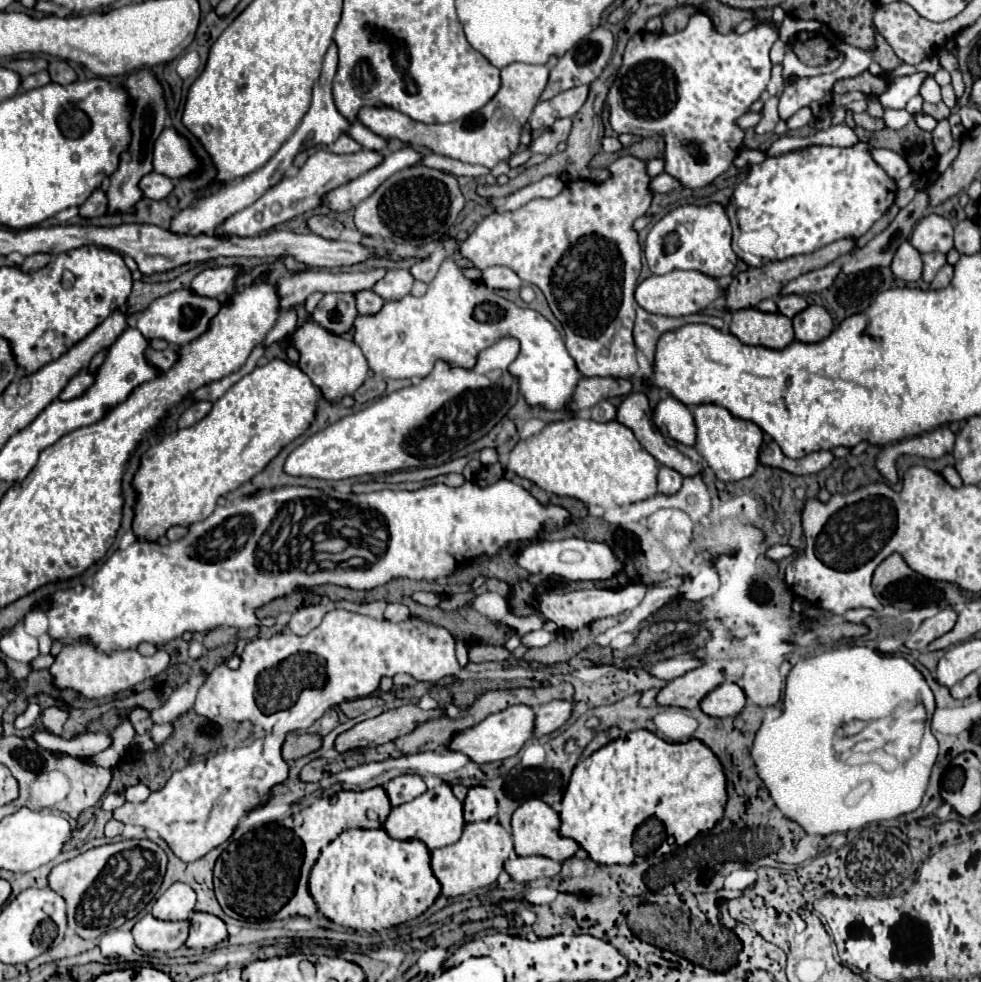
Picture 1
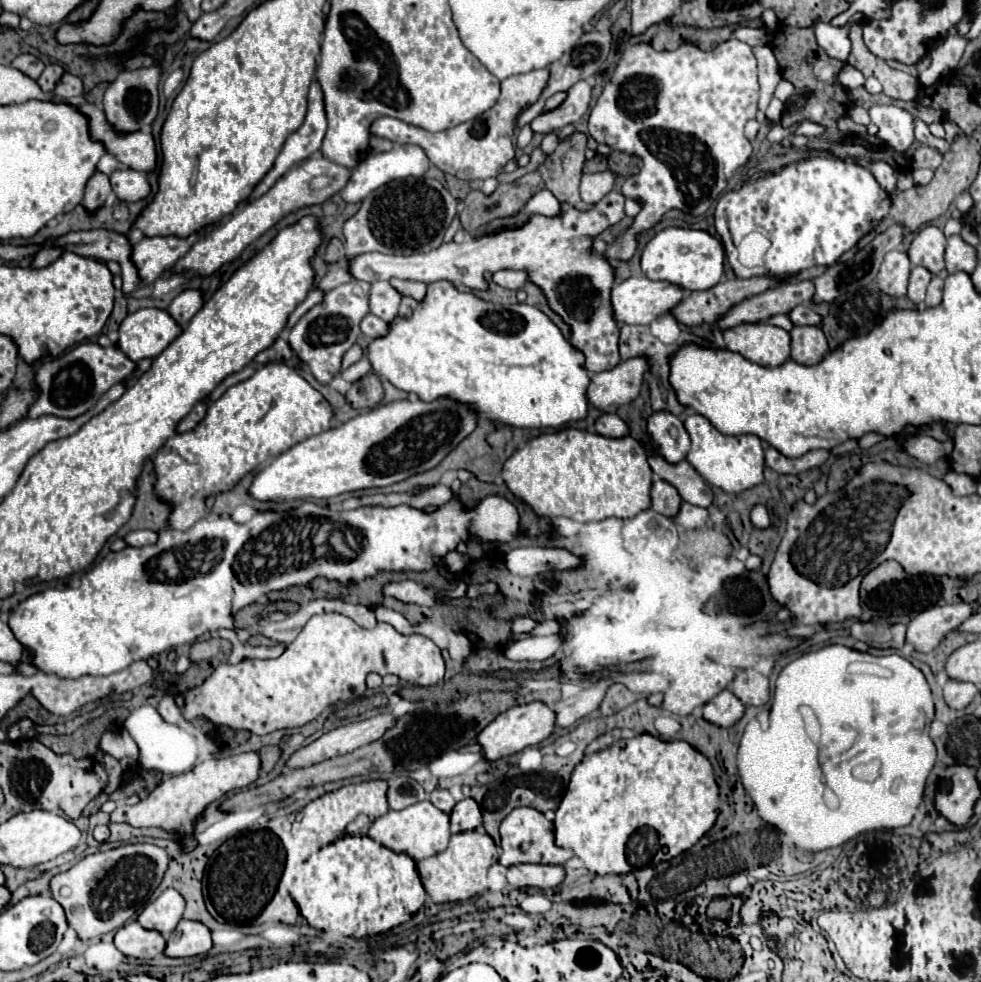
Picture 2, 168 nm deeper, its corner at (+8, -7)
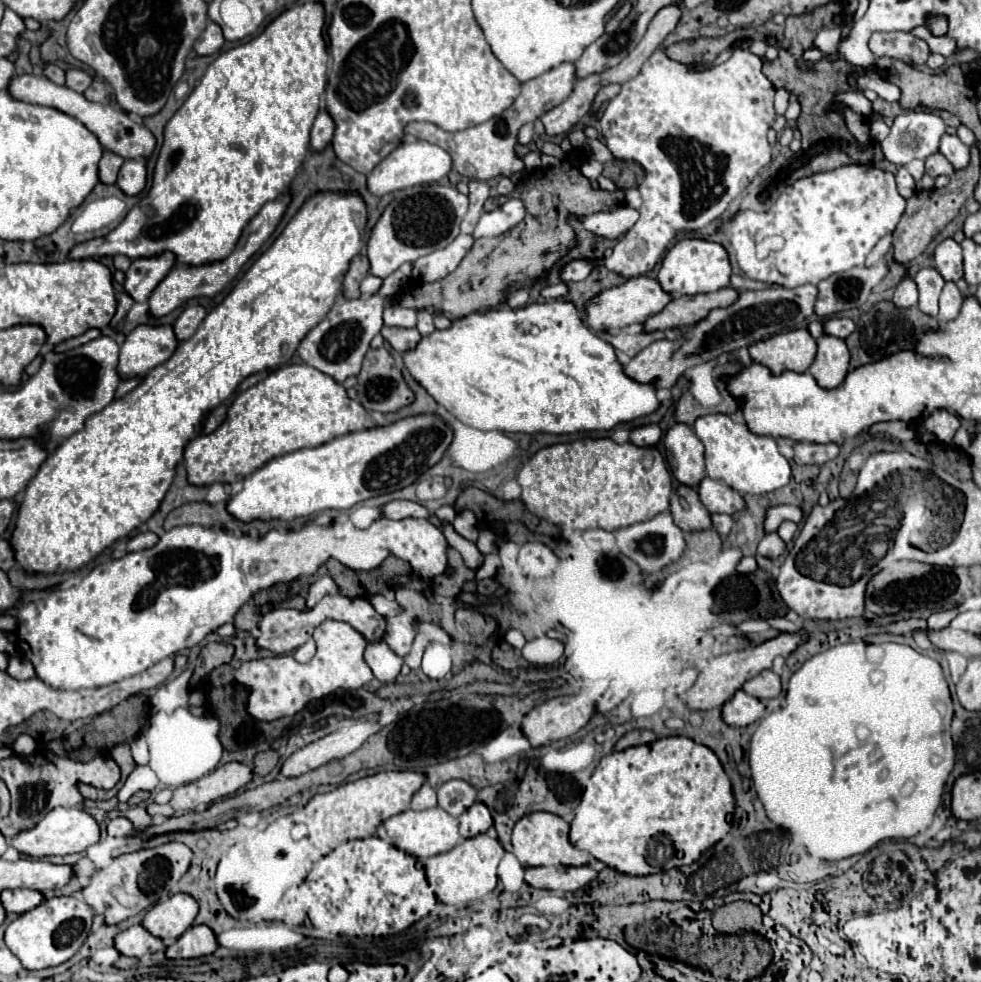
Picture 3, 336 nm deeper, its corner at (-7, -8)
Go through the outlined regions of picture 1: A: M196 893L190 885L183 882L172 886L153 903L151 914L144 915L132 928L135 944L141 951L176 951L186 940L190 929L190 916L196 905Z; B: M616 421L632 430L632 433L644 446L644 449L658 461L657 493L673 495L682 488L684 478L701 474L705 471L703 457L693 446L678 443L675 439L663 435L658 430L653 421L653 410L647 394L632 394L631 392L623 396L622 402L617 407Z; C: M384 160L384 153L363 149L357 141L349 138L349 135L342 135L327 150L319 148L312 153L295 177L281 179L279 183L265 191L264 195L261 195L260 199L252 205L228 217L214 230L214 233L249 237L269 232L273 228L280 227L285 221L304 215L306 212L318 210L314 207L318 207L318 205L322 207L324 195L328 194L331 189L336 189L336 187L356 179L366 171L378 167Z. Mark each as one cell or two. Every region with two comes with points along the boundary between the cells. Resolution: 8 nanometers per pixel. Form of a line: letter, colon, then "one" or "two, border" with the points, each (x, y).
A: two, border (151, 914), (164, 920), (188, 920)
B: two, border (659, 465), (664, 464), (675, 468), (684, 477)
C: two, border (327, 149), (336, 153), (349, 153), (362, 149)

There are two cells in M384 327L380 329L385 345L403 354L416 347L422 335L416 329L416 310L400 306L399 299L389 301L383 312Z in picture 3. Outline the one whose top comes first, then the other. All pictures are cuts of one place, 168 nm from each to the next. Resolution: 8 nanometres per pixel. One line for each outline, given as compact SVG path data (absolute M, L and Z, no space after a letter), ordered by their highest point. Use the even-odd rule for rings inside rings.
M395 298L384 309L383 322L391 327L416 327L416 310L400 306L399 299Z
M384 325L380 329L380 335L383 337L385 345L401 354L415 348L422 337L416 327L391 327L388 325Z

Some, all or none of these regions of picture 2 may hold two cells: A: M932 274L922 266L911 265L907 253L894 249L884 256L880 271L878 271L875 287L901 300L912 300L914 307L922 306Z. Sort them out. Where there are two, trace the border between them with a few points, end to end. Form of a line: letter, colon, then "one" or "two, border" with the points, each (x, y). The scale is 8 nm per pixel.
A: two, border (911, 265), (907, 279), (906, 298)

